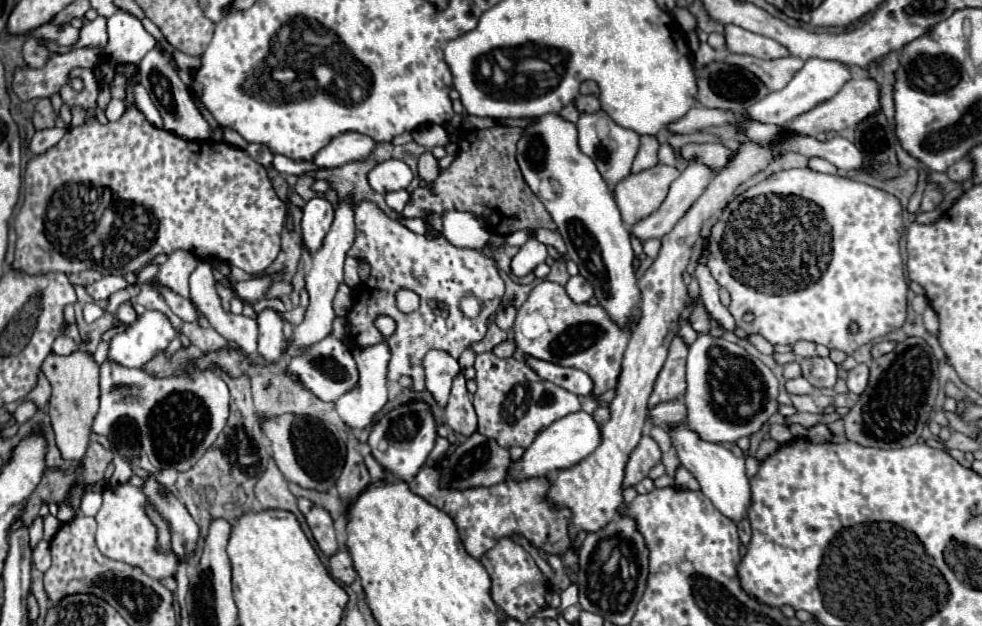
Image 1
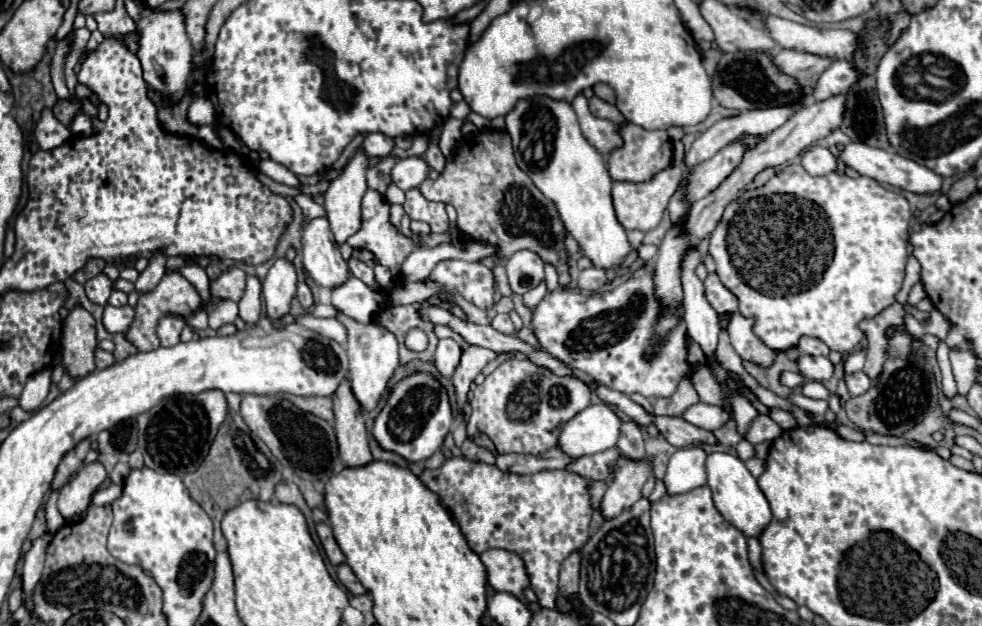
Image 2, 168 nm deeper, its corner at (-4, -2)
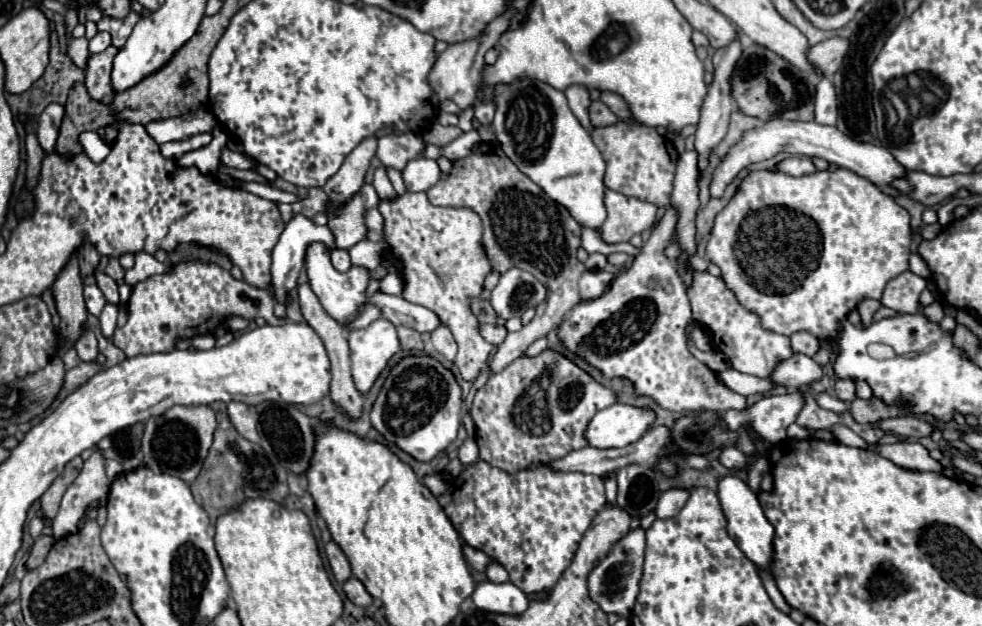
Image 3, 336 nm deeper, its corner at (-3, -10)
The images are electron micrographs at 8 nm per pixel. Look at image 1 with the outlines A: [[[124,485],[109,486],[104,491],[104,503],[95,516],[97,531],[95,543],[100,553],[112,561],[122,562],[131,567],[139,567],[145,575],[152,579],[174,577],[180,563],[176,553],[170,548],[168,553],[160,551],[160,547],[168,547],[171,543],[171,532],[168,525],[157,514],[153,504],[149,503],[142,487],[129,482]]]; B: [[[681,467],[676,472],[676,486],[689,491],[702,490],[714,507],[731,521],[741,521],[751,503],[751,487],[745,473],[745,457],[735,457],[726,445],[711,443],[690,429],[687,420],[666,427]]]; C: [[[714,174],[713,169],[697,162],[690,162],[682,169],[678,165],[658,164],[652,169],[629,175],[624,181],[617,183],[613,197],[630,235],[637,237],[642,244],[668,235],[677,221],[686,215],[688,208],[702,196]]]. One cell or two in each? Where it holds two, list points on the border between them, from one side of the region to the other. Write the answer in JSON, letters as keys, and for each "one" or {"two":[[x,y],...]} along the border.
{"A":{"two":[[152,508],[149,507],[146,513],[157,529],[157,543],[160,546]]},"B":{"two":[[681,466],[697,480],[701,489]]},"C":{"two":[[681,169],[669,185],[659,207],[634,222],[628,229]]}}

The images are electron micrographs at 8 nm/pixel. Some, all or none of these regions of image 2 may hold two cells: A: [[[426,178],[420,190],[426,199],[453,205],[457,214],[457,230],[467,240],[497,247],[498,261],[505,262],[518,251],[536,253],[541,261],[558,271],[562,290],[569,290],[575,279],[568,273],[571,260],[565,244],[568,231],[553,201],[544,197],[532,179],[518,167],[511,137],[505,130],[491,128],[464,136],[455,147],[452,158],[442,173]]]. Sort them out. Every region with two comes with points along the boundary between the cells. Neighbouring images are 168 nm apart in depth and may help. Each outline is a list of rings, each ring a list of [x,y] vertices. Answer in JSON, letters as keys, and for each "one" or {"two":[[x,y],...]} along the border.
{"A":"one"}

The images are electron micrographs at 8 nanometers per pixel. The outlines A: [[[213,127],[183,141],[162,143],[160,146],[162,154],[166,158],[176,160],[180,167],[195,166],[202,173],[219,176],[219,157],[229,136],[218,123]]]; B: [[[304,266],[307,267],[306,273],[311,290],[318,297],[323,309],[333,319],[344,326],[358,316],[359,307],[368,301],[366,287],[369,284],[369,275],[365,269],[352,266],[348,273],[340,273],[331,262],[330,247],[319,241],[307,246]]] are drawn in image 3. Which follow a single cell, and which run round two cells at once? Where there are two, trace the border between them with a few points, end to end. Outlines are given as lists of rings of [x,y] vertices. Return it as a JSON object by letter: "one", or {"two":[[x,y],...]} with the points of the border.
{"A":{"two":[[210,129],[212,138],[206,145],[185,152],[176,160]]},"B":"one"}

